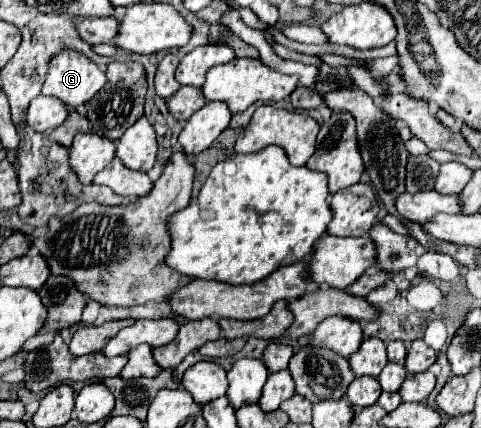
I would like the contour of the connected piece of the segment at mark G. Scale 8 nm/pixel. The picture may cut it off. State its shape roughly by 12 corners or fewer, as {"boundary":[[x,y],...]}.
{"boundary":[[79,52],[49,62],[43,94],[69,110],[91,100],[105,72]]}

